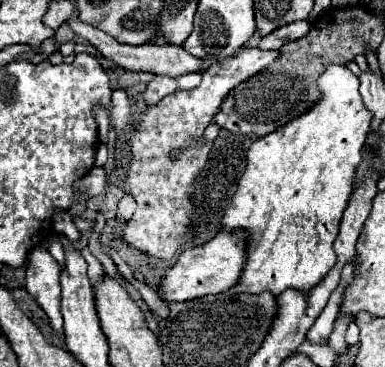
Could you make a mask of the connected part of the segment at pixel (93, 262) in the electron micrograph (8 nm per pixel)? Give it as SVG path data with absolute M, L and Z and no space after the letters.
M85 247L85 249L81 249L81 253L83 253L83 257L85 257L85 261L87 261L87 265L89 265L89 281L91 281L91 285L93 287L97 287L99 283L103 283L103 265L99 263L99 259L95 257L95 255L91 255L91 251Z

